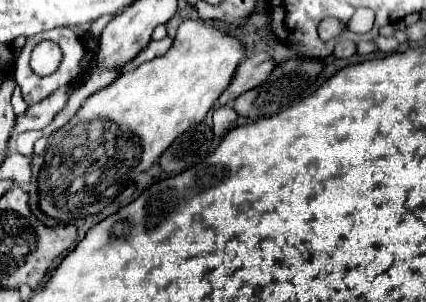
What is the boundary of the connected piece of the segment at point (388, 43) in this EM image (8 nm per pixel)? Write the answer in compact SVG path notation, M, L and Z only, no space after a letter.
M384 36L374 38L374 44L376 44L376 50L378 50L378 52L384 52L384 54L394 52L394 50L400 46L398 40L394 40L394 38L384 38Z

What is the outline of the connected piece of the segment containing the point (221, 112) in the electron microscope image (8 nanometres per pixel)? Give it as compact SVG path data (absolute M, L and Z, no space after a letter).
M218 106L214 110L214 140L220 140L234 124L236 124L238 114L234 112L234 108L228 106Z

